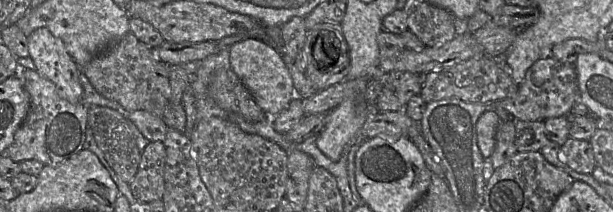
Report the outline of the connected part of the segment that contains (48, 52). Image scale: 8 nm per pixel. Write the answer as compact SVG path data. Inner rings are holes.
M46 28L34 30L28 37L29 57L35 64L35 71L44 79L51 81L58 94L72 104L82 102L83 88L79 80L82 69L67 52L61 39L54 37Z

